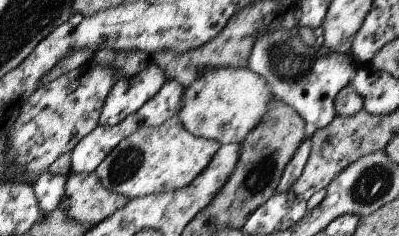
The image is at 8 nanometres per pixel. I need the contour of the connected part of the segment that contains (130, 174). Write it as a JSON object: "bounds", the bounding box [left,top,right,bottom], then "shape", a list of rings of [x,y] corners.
{"bounds":[95,115,220,199],"shape":[[[176,115],[158,127],[137,129],[114,149],[95,172],[109,190],[132,199],[176,191],[190,185],[210,165],[220,146],[212,139],[196,137]]]}

